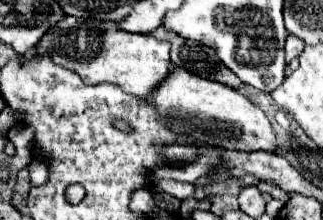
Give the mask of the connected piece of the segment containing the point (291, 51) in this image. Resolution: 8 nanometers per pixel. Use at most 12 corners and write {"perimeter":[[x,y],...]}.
{"perimeter":[[295,35],[287,37],[287,59],[299,57],[305,43]]}

